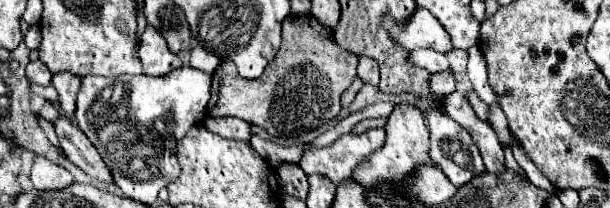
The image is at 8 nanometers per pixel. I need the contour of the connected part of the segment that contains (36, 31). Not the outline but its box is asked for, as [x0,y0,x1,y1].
[24,25,42,51]

